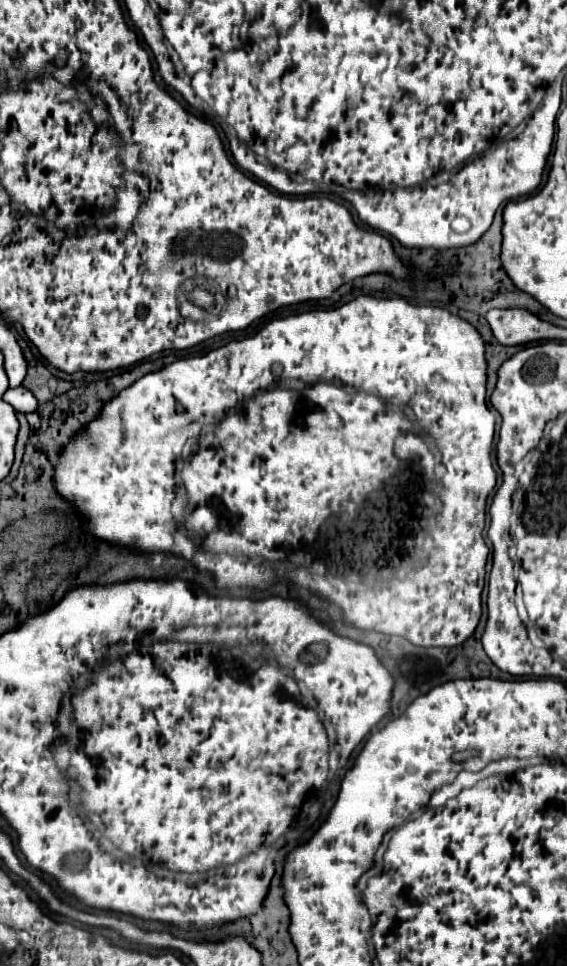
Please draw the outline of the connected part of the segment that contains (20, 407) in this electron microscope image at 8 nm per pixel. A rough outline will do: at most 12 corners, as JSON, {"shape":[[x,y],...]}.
{"shape":[[25,386],[9,388],[3,400],[17,412],[35,412],[37,400]]}

